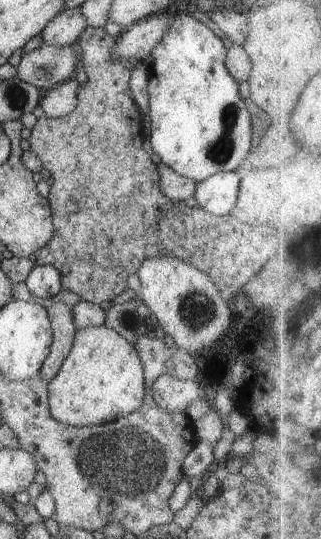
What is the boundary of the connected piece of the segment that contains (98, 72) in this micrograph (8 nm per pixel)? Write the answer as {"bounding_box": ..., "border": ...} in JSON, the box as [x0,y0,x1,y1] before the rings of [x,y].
{"bounding_box":[27,25,273,306],"border":[[[89,25],[79,34],[77,41],[80,42],[88,81],[79,90],[77,107],[69,115],[57,119],[48,118],[43,113],[27,139],[29,151],[53,177],[46,198],[52,211],[54,234],[47,245],[36,251],[36,263],[54,267],[60,273],[62,289],[99,306],[107,301],[115,301],[127,289],[127,277],[138,272],[143,260],[167,253],[173,258],[187,260],[193,267],[206,273],[224,302],[232,305],[241,287],[271,259],[269,241],[273,239],[273,229],[249,227],[237,223],[229,215],[214,216],[199,207],[187,207],[182,201],[169,199],[160,190],[157,161],[147,148],[146,128],[143,127],[146,122],[129,89],[131,70],[139,60],[115,60],[110,55],[115,40],[118,37],[110,36],[104,28],[92,28]]]}

